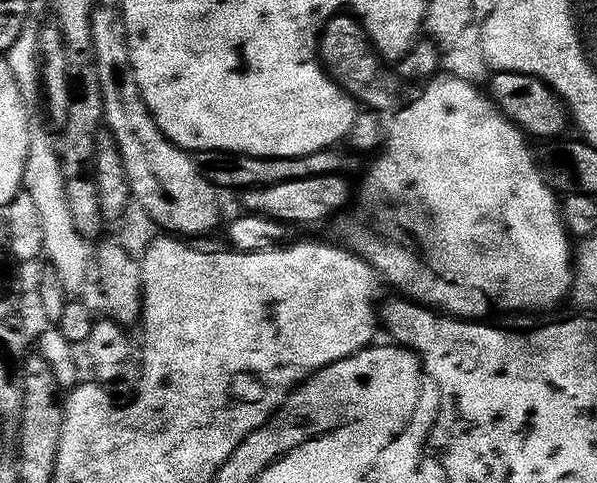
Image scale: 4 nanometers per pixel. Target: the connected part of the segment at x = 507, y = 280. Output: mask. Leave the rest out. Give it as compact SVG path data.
M436 77L425 86L420 99L409 107L395 112L396 120L386 131L388 152L373 165L360 187L360 200L356 203L357 215L352 215L340 227L343 246L355 251L367 261L385 284L397 287L401 296L407 297L429 309L465 321L484 321L487 315L508 315L511 311L548 311L565 298L569 298L574 278L574 243L564 226L562 203L545 172L540 172L532 156L529 136L519 129L496 107L479 86L451 77Z

